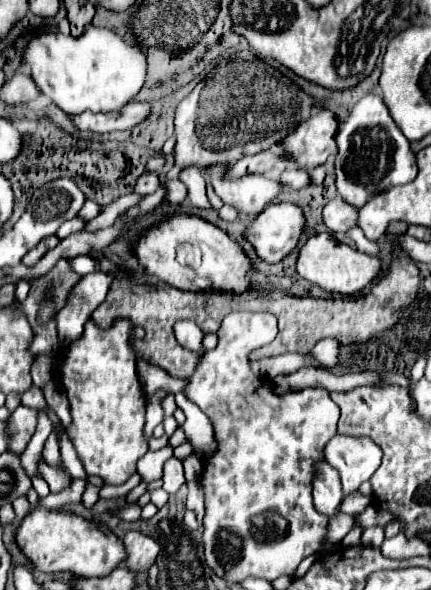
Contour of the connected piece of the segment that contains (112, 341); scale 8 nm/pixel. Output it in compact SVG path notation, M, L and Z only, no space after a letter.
M93 320L87 322L83 336L71 344L71 348L65 352L65 364L61 370L61 384L67 392L69 406L71 406L71 428L67 430L67 436L71 438L79 460L85 466L87 476L101 476L105 484L121 486L127 482L131 474L137 472L139 458L149 450L149 440L145 438L145 392L137 376L135 366L135 354L129 346L129 332L135 334L135 338L143 336L143 328L131 328L131 322L117 320L109 330L101 330L93 324Z

